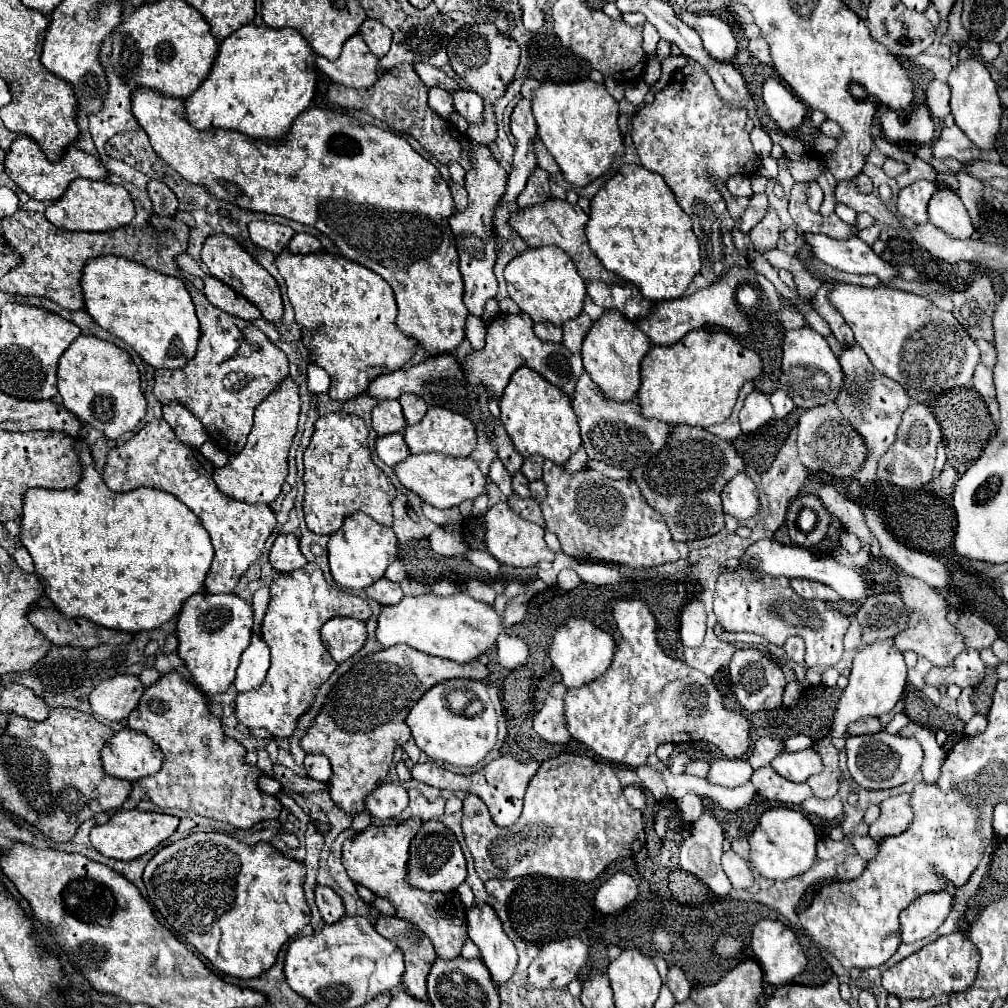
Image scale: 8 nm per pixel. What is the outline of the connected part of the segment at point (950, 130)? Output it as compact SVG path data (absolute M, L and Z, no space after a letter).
M953 125L953 127L945 127L939 141L933 145L933 157L937 161L945 159L945 157L955 157L961 163L969 163L973 159L987 159L987 161L1001 161L999 153L993 149L989 153L977 151L977 147L965 137L965 133Z

